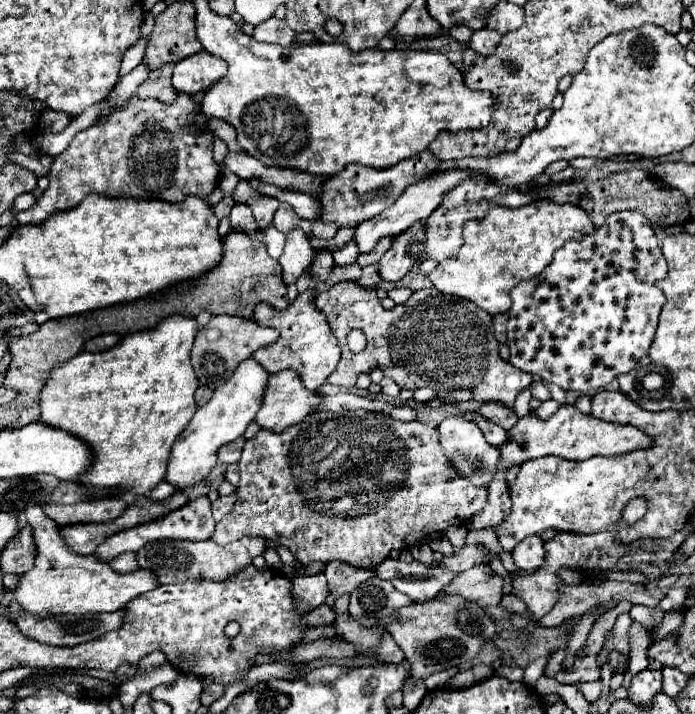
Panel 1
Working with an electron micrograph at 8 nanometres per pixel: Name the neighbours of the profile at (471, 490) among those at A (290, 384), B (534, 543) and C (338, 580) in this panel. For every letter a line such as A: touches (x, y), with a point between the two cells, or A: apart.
A: touches (289, 426)
B: apart
C: touches (350, 564)

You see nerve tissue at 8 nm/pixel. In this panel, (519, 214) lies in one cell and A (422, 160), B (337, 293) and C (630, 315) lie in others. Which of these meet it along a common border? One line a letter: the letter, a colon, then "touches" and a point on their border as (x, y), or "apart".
A: apart
B: touches (464, 298)
C: touches (546, 265)

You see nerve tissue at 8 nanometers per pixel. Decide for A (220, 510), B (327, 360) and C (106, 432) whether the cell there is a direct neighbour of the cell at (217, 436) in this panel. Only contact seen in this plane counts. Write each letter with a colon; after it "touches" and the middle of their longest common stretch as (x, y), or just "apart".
A: apart
B: touches (261, 364)
C: touches (174, 443)

